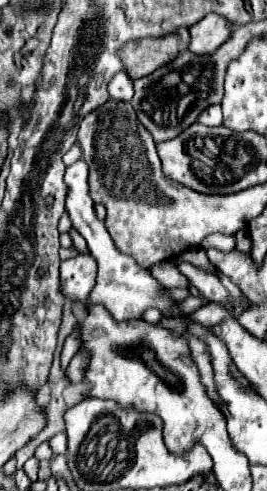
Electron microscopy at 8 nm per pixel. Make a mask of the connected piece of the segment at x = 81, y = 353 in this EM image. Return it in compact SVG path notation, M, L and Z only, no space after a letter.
M79 349L77 355L71 359L69 367L67 367L67 373L69 373L69 379L73 383L79 383L85 379L85 371L87 371L87 365L89 365L89 353L85 349Z

